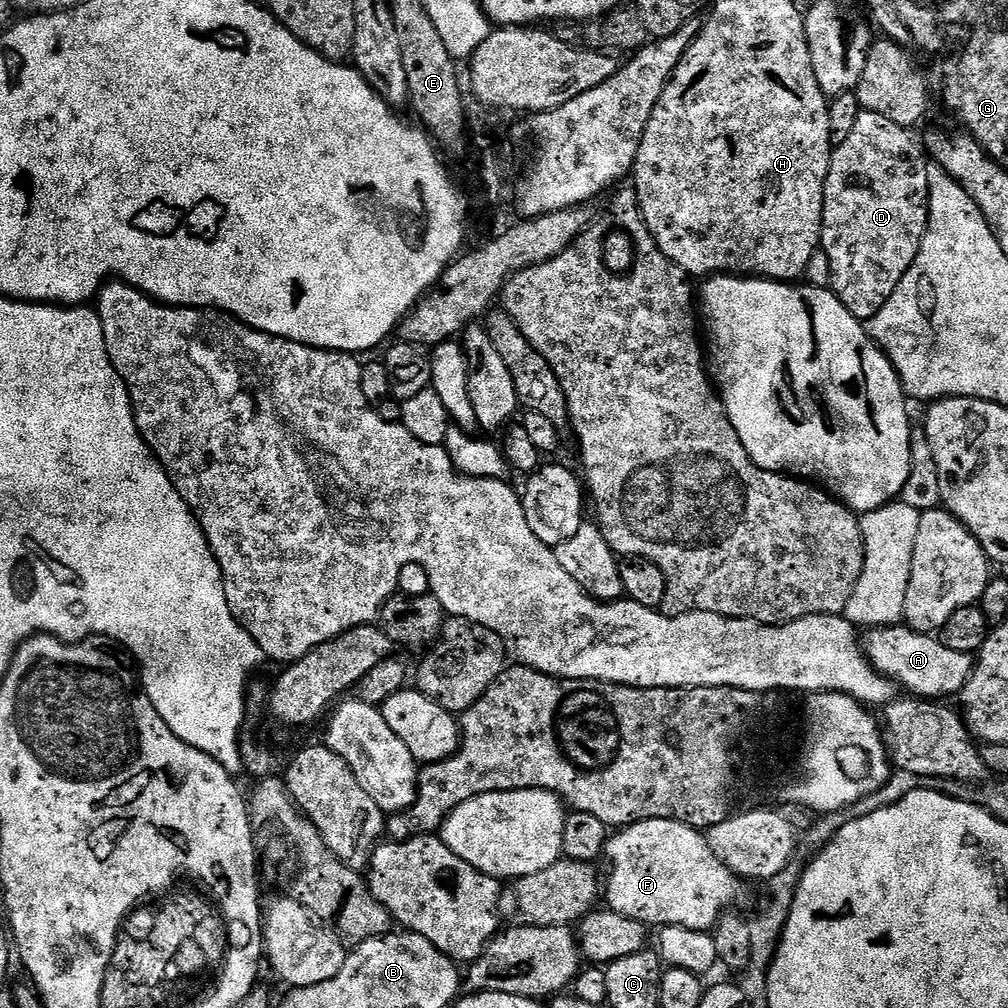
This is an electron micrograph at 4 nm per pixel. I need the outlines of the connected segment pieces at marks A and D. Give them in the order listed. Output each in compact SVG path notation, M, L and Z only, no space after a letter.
M907 626L891 628L869 628L862 640L862 647L868 653L868 660L887 680L895 680L905 693L921 700L943 701L943 696L959 697L961 690L972 677L973 654L962 654L950 650L935 635L914 632Z
M860 111L858 122L846 142L832 149L832 161L824 187L824 209L820 248L830 258L832 283L830 291L842 301L856 320L867 322L882 310L890 294L902 282L906 270L918 258L922 238L928 229L928 165L929 157L916 145L913 133L882 118L882 114Z

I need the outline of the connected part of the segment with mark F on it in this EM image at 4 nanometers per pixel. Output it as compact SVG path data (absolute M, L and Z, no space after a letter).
M658 818L629 824L609 835L604 856L612 867L612 873L606 876L607 907L649 926L686 926L686 930L706 932L716 927L722 913L731 909L732 903L740 896L741 877L730 871L722 858L718 858L701 829L682 822Z

